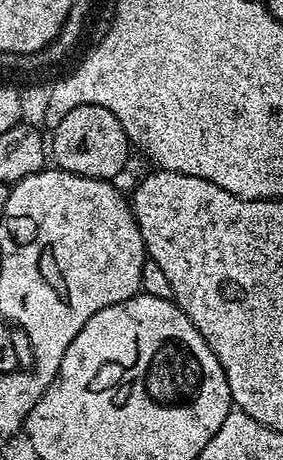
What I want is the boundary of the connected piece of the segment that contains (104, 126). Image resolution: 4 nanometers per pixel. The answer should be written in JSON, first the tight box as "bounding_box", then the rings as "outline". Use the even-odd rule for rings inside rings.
{"bounding_box":[49,104,129,180],"outline":[[[81,104],[65,115],[65,120],[57,124],[50,137],[49,154],[53,162],[55,158],[54,165],[70,174],[115,180],[127,166],[129,139],[117,116],[113,116],[109,108],[101,108],[97,104]]]}

